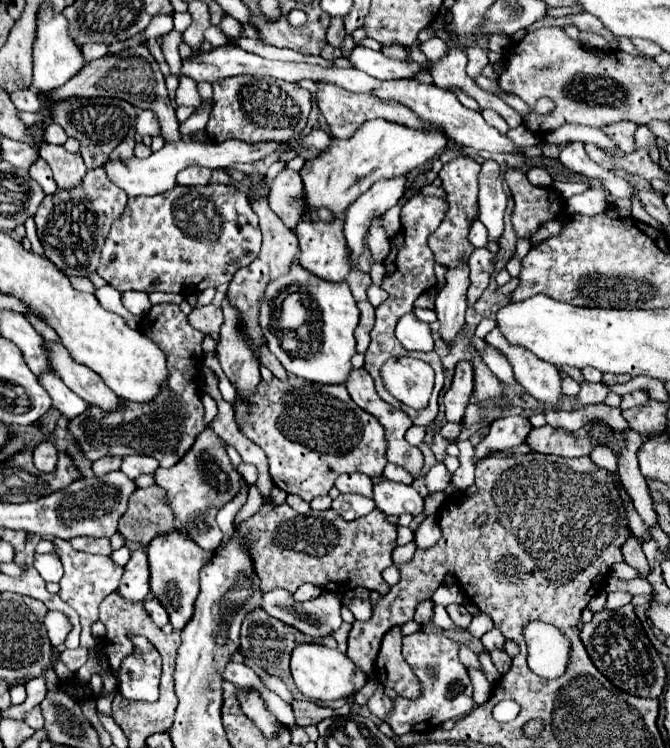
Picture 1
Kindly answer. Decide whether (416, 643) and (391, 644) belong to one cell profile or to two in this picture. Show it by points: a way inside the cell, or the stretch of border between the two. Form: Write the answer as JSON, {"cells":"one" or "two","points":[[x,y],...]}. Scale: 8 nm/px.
{"cells":"two","points":[[400,696],[415,697],[421,695],[422,692],[422,682],[415,676],[413,669],[405,662],[402,655],[402,639],[404,635]]}

